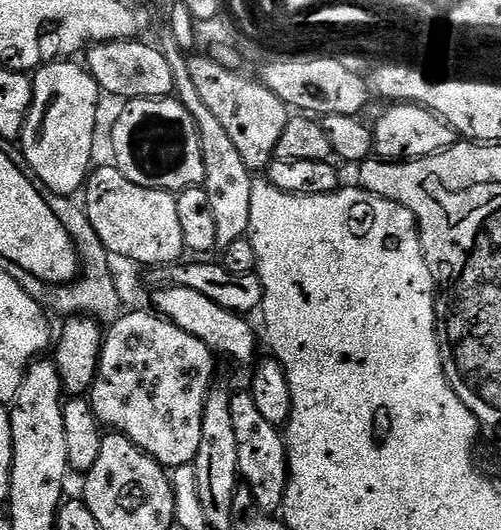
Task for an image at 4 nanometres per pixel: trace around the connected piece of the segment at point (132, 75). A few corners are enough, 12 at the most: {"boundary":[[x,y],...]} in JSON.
{"boundary":[[144,40],[90,45],[102,94],[168,97],[175,70]]}

